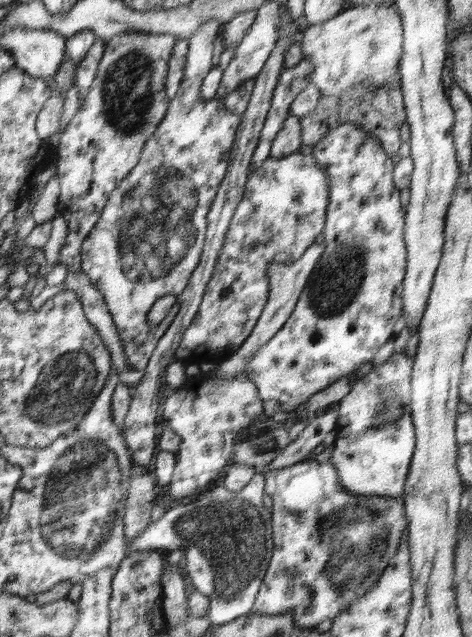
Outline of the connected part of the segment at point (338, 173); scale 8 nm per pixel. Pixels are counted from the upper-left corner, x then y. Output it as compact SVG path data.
M352 122L340 124L335 130L328 132L312 147L311 155L315 157L320 169L327 173L330 188L326 220L322 231L323 236L325 236L323 241L325 251L323 251L321 259L319 259L309 276L307 285L301 292L300 298L287 322L281 327L279 332L276 332L264 344L263 348L259 348L259 352L255 352L255 356L251 358L250 364L244 368L243 372L249 380L256 384L258 395L262 399L264 413L267 416L273 416L276 412L295 411L300 404L307 402L316 392L323 390L326 386L333 384L337 379L345 375L357 372L362 364L372 361L380 347L396 336L393 330L395 330L395 323L402 312L403 299L401 297L403 297L403 280L406 271L406 245L404 242L406 209L403 209L399 200L400 190L395 188L394 185L392 177L393 161L391 161L388 154L383 150L382 144L374 136L369 136L362 128L359 128L358 124L353 124Z

